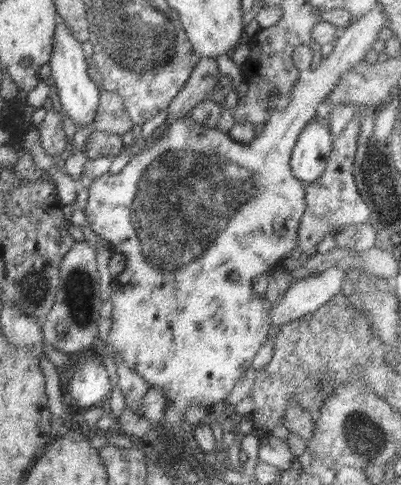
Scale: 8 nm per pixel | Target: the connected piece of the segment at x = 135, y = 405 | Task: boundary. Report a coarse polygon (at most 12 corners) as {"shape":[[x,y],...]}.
{"shape":[[119,356],[118,386],[125,406],[139,409],[150,384]]}

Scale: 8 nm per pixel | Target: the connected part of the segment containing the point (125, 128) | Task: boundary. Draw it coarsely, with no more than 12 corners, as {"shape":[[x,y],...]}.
{"shape":[[100,90],[96,131],[120,139],[134,127],[120,94]]}

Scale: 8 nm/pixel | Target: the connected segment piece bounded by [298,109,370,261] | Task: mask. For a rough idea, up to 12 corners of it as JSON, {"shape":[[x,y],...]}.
{"shape":[[359,111],[305,184],[299,260],[326,234],[367,222],[352,176]]}

